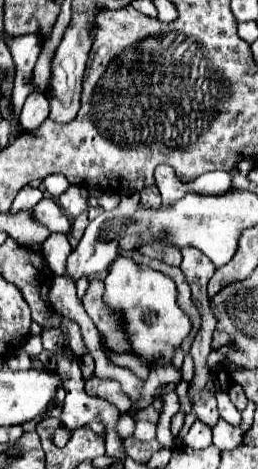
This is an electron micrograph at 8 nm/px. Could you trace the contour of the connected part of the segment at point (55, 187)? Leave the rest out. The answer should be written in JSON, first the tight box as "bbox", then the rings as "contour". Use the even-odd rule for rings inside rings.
{"bbox":[46,173,70,197],"contour":[[[54,173],[54,175],[50,175],[50,177],[46,179],[46,185],[48,185],[48,193],[50,193],[52,197],[58,197],[58,195],[62,195],[62,193],[66,191],[66,187],[68,187],[70,183],[66,181],[64,175]]]}

